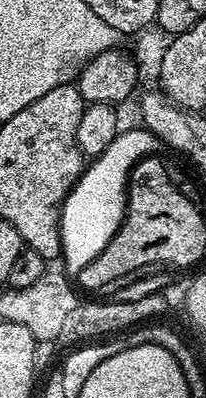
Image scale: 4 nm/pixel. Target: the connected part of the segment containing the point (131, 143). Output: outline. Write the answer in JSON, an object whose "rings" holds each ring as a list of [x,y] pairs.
{"rings":[[[136,126],[128,130],[120,131],[119,136],[109,145],[105,154],[94,157],[84,167],[82,176],[71,189],[67,199],[63,202],[63,251],[61,264],[78,274],[105,250],[105,246],[117,234],[119,227],[123,225],[125,205],[127,203],[127,179],[131,177],[131,171],[135,164],[147,156],[154,156],[161,148],[161,141],[142,126]]]}

